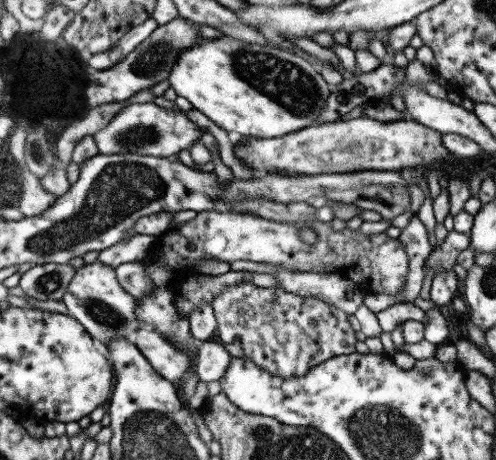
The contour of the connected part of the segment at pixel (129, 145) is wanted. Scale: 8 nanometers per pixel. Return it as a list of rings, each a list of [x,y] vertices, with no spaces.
[[[153,101],[144,104],[131,104],[123,106],[119,114],[113,117],[105,128],[93,135],[98,154],[113,156],[113,154],[139,154],[139,156],[155,156],[173,158],[182,151],[186,151],[199,141],[204,130],[181,111],[161,108]]]

